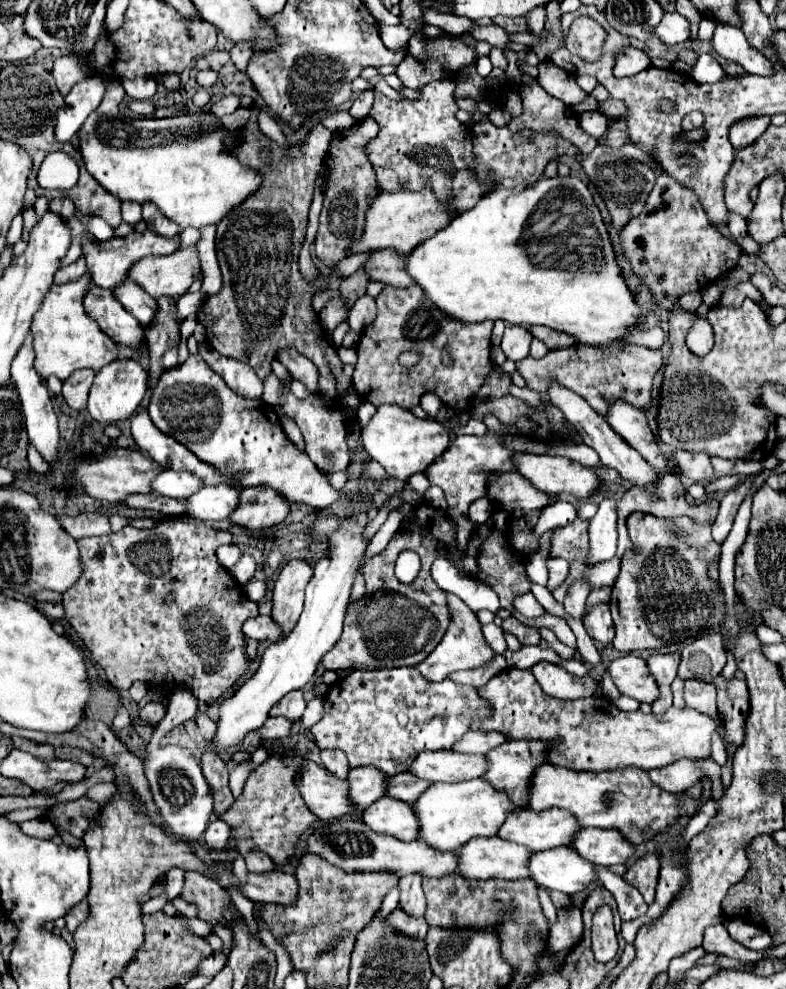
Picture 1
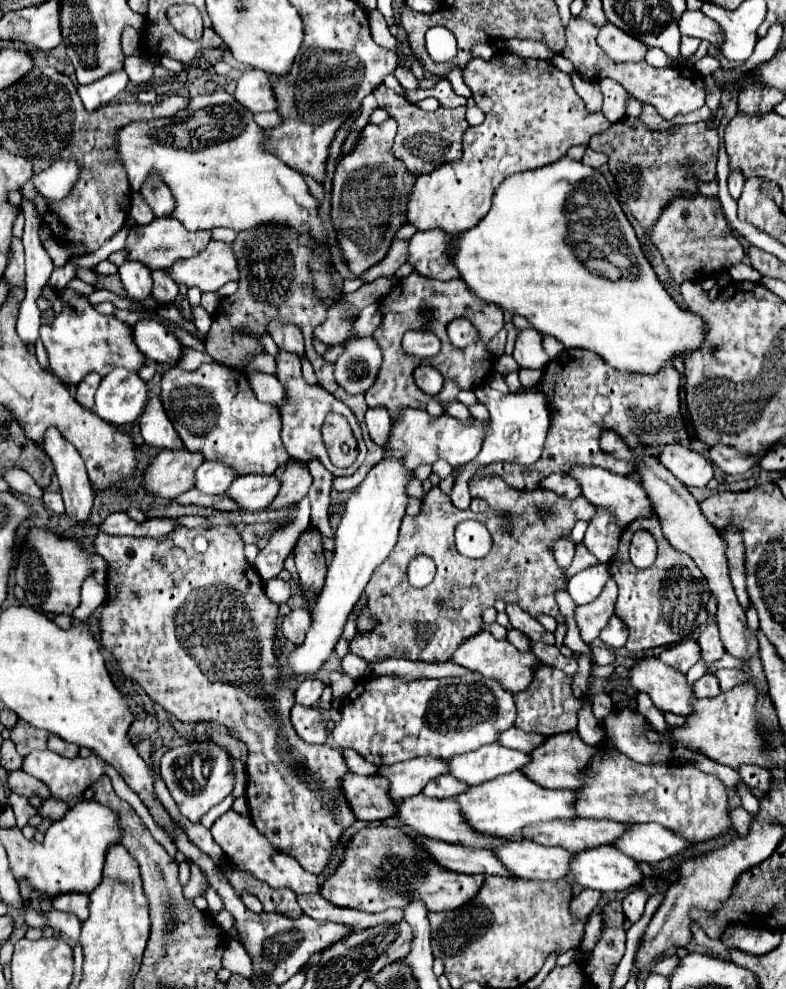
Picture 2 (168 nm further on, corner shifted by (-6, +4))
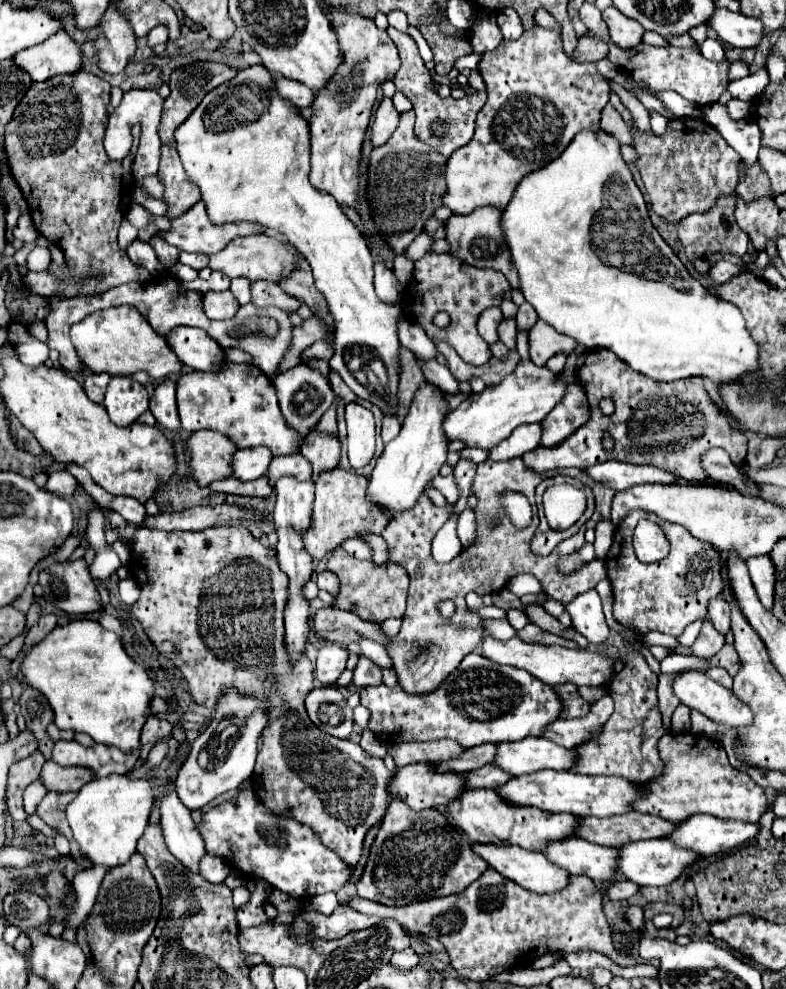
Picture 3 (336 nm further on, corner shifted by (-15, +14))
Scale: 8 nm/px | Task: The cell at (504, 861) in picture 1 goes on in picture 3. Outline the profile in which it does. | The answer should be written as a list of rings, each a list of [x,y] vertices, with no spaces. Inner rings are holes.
[[[576,836],[548,842],[542,854],[568,874],[584,874],[592,880],[608,880],[616,866],[616,848],[596,846]]]

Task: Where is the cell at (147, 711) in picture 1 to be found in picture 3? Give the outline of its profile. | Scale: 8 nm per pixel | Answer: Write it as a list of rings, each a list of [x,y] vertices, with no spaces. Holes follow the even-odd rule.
[[[150,716],[142,728],[142,738],[140,742],[142,744],[154,744],[166,736],[170,736],[170,722],[160,718],[160,716]]]

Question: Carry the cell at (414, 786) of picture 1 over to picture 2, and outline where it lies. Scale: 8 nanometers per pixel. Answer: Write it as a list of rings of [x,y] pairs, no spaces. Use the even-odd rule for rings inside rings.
[[[445,774],[445,776],[439,776],[439,778],[431,780],[423,788],[423,794],[429,796],[429,798],[455,798],[455,796],[459,796],[459,792],[465,792],[467,786],[469,784],[463,784],[461,780],[455,780],[455,776]]]

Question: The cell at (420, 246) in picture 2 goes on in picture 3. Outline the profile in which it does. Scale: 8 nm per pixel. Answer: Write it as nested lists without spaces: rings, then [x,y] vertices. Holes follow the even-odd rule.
[[[484,206],[468,216],[454,214],[444,222],[444,232],[446,232],[446,242],[450,246],[448,250],[450,256],[474,268],[498,270],[510,280],[512,288],[518,288],[516,270],[512,270],[512,264],[508,264],[508,252],[504,252],[504,238],[500,238],[500,210],[492,210],[490,206]]]

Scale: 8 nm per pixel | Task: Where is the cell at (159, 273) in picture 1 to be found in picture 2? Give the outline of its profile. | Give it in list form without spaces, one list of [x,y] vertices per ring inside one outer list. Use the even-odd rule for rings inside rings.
[[[211,240],[199,256],[175,262],[169,274],[177,284],[199,286],[201,292],[217,292],[225,282],[239,280],[239,264],[229,244]]]

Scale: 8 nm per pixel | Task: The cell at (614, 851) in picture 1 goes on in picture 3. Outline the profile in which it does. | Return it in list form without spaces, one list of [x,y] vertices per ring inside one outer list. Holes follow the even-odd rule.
[[[694,814],[676,824],[674,832],[668,834],[666,840],[696,854],[712,856],[718,852],[728,852],[748,840],[754,840],[758,828],[758,824],[722,820],[708,814]]]

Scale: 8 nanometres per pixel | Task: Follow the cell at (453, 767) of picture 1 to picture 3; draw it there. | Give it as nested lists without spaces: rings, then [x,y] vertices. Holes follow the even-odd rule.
[[[528,736],[518,742],[498,742],[492,764],[514,776],[542,768],[570,770],[574,764],[574,752],[556,746],[546,738]]]

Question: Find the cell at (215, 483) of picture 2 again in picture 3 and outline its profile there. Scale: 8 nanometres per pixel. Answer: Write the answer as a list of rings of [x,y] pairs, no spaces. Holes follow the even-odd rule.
[[[260,446],[260,448],[244,448],[244,450],[236,450],[232,456],[232,478],[238,478],[242,482],[246,480],[254,480],[266,474],[268,470],[268,462],[272,460],[272,454],[268,448]]]

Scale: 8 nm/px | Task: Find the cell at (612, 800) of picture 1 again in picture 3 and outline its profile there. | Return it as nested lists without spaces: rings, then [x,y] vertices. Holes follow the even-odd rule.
[[[664,734],[658,740],[658,752],[664,764],[660,776],[642,784],[644,792],[632,802],[632,810],[660,816],[674,824],[690,814],[712,814],[716,818],[758,822],[768,808],[764,790],[746,774],[730,766],[720,744],[696,734]]]

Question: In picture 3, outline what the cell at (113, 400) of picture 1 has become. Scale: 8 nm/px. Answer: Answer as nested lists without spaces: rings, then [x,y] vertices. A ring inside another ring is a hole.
[[[112,376],[104,406],[114,424],[128,426],[148,410],[148,400],[148,390],[132,376]]]

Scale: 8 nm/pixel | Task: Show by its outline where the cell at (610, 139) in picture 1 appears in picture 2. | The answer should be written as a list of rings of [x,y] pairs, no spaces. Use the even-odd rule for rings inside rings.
[[[501,50],[491,60],[471,60],[465,68],[465,84],[471,88],[475,104],[485,112],[485,122],[467,128],[463,134],[463,156],[459,160],[441,164],[431,174],[417,178],[407,204],[407,222],[419,230],[443,228],[449,234],[459,234],[473,228],[489,212],[491,196],[507,176],[551,164],[565,156],[571,146],[587,144],[591,136],[605,132],[611,126],[601,112],[589,112],[585,108],[571,84],[571,76],[561,72],[551,60],[521,58],[513,52]]]

